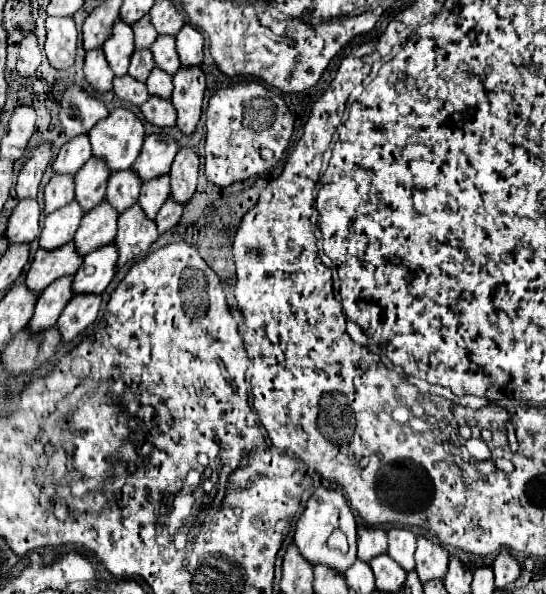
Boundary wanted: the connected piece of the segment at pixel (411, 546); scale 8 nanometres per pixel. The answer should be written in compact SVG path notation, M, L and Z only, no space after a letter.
M391 528L387 532L389 538L389 550L387 554L405 570L405 572L413 572L415 570L415 536L413 532L405 530L405 528Z

